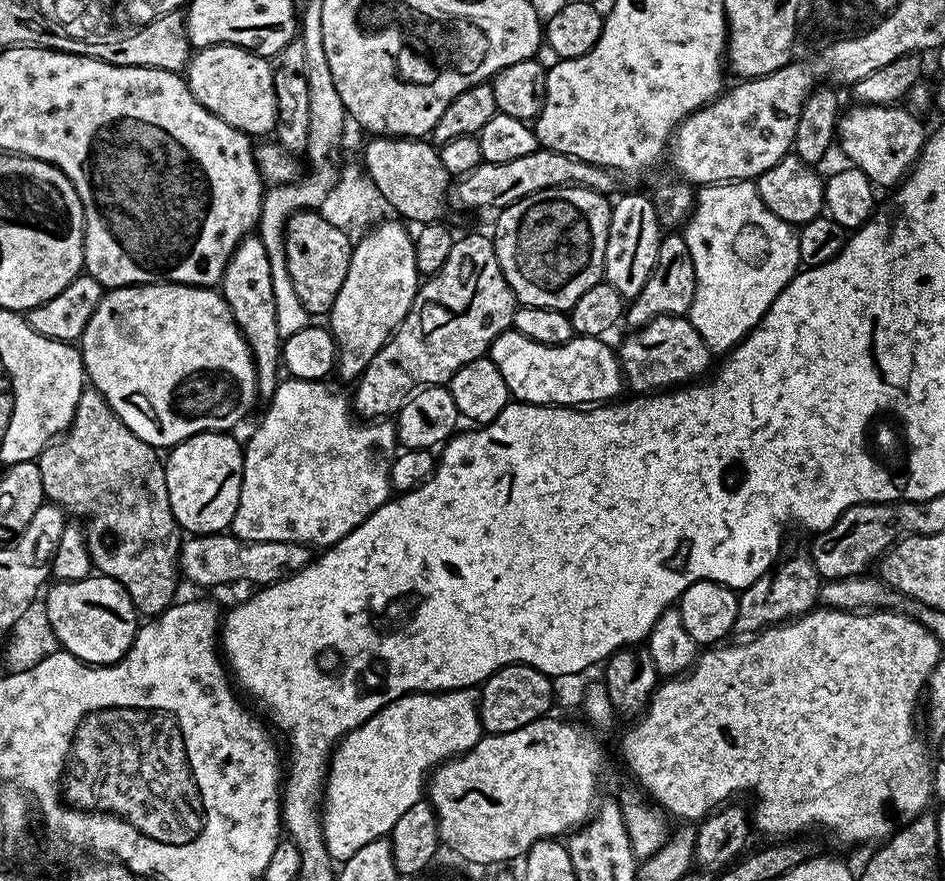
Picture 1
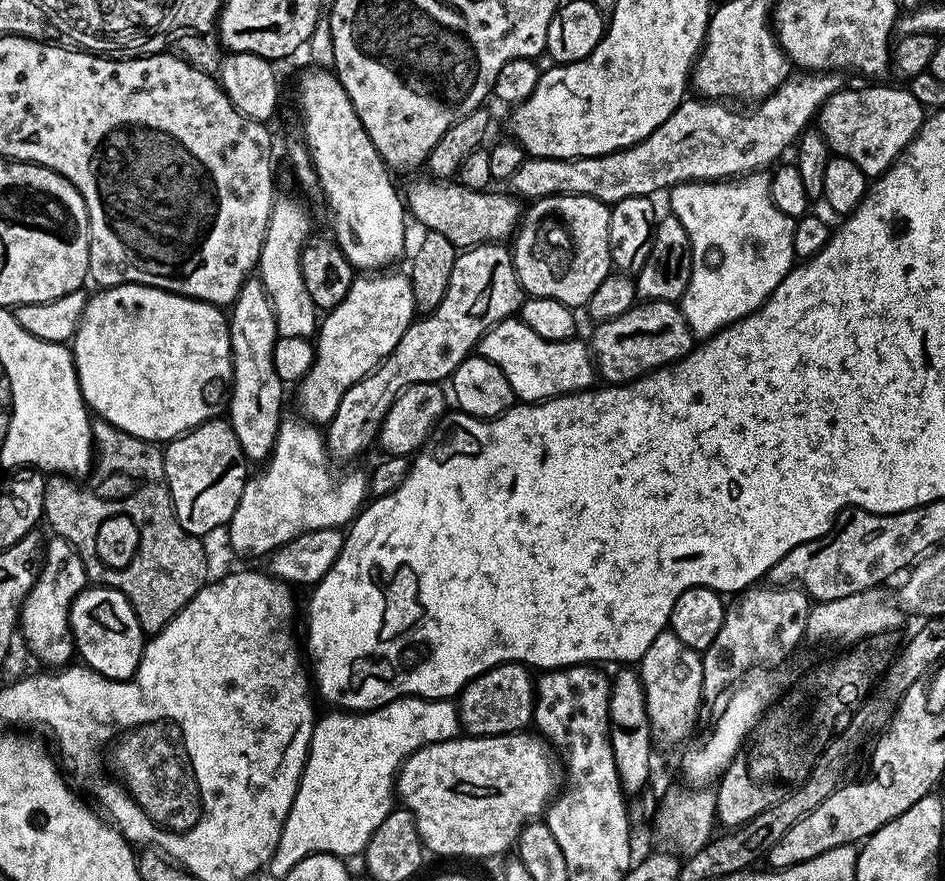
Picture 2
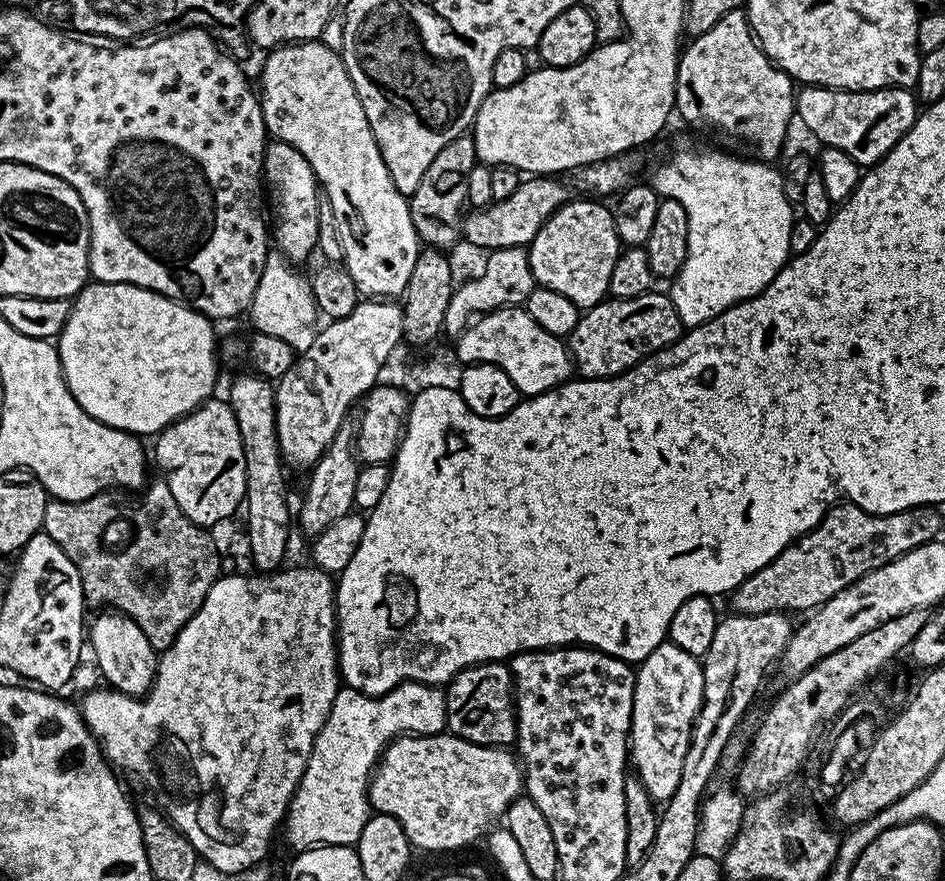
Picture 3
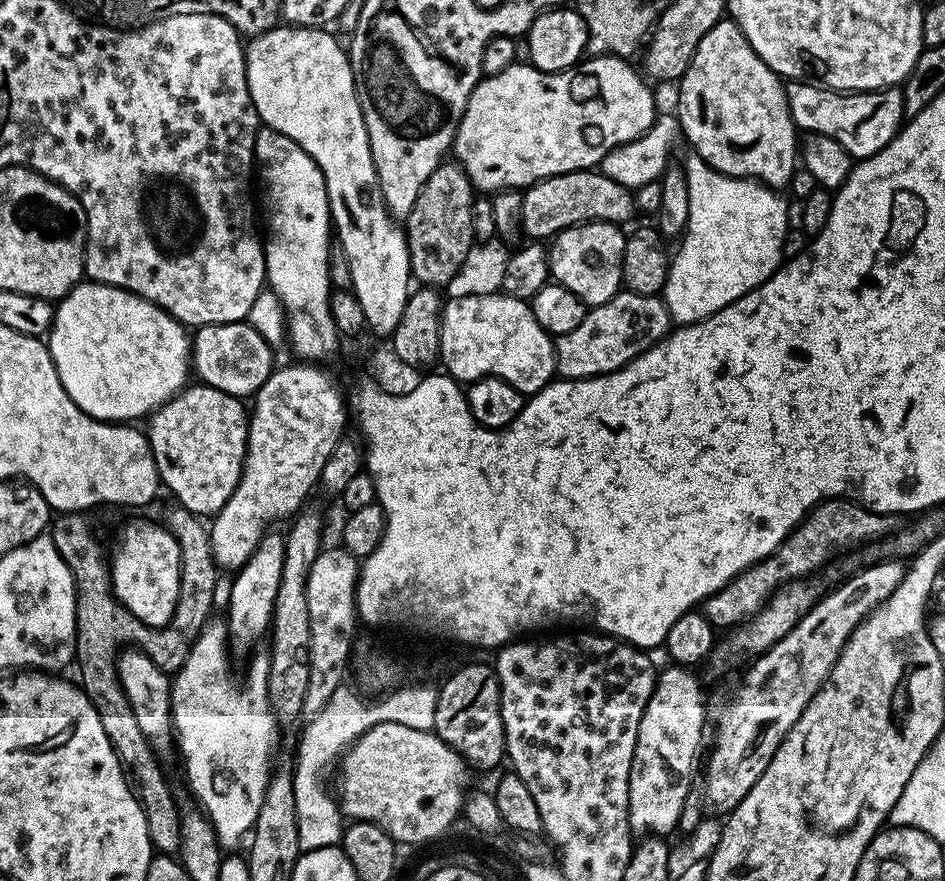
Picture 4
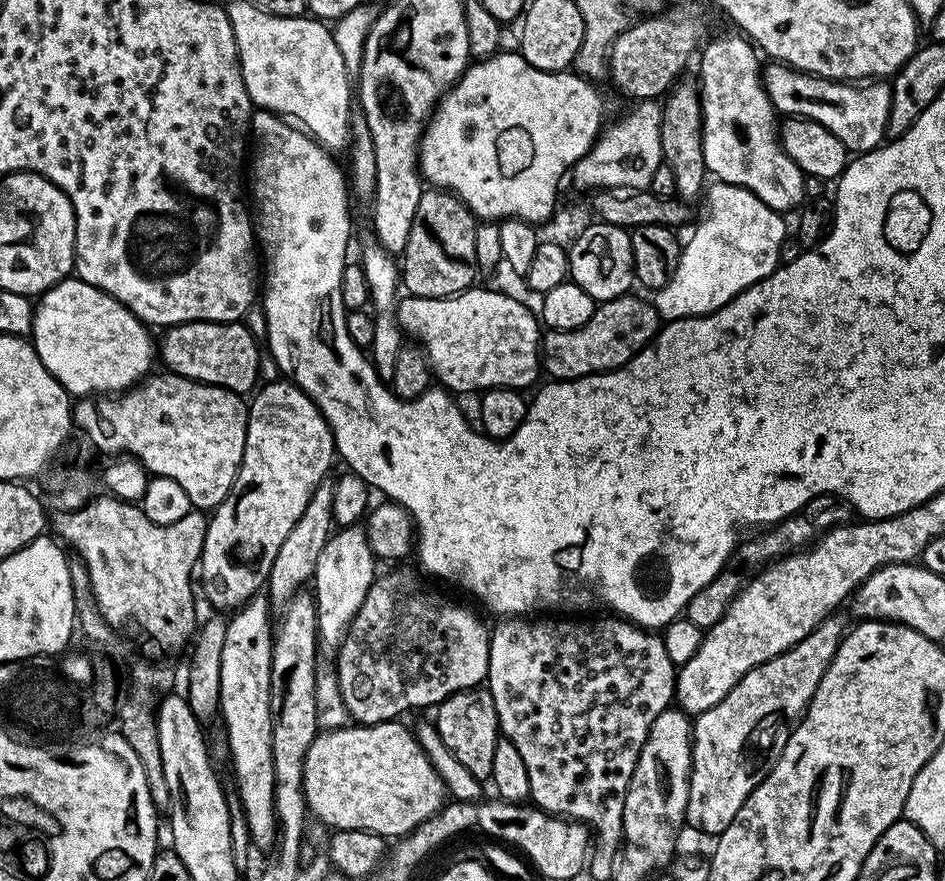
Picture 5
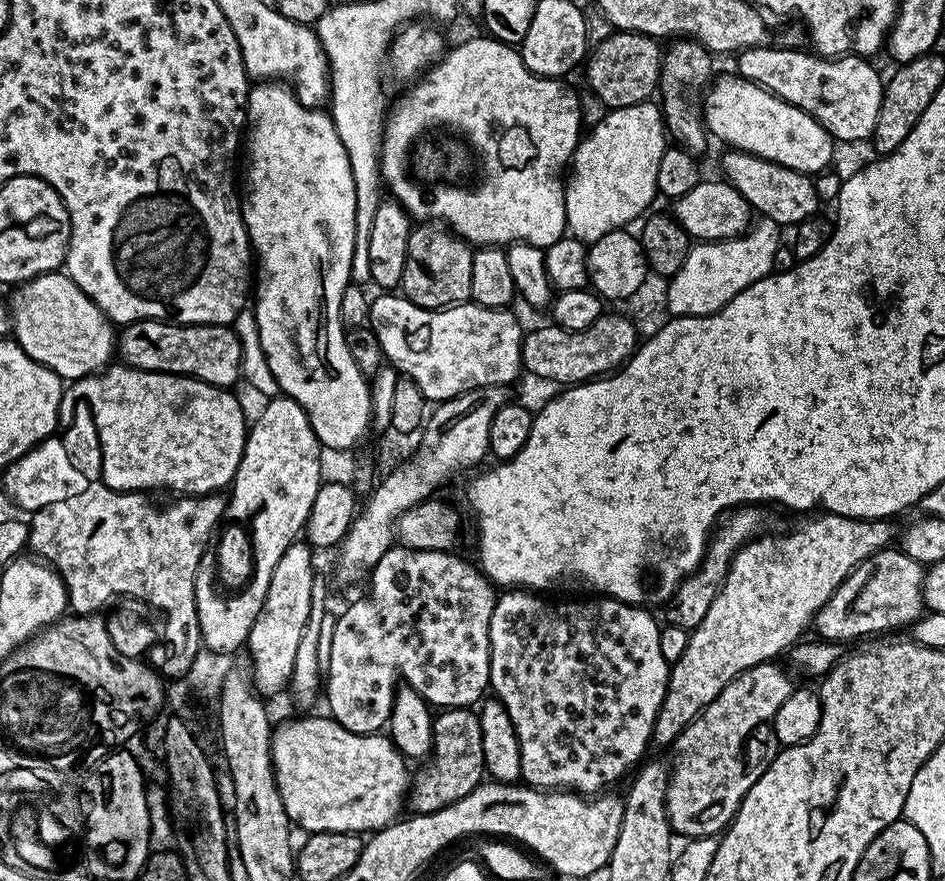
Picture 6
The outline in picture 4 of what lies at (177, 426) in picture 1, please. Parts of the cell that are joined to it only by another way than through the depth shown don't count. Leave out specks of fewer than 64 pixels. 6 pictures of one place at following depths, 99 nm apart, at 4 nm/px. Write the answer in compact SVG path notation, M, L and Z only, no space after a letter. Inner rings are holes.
M81 282L55 305L46 343L66 394L85 414L105 422L136 422L139 416L155 412L189 383L190 336L184 332L185 325L146 298L109 284Z

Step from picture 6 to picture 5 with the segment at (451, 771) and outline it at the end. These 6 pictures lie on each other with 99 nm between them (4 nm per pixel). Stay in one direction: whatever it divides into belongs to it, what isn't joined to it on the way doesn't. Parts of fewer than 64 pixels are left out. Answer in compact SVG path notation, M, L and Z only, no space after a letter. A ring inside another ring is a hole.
M481 686L462 690L446 698L434 708L434 723L438 734L442 734L442 742L474 774L484 782L492 775L494 766L494 746L502 739L498 714L494 710L494 698L488 693L487 687Z

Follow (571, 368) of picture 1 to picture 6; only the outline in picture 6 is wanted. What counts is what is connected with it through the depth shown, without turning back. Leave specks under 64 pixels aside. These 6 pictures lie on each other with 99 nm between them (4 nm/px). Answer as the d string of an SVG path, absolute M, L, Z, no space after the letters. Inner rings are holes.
M380 294L380 297L371 301L370 327L374 330L374 334L378 334L378 342L382 342L382 350L384 351L384 359L391 367L395 368L401 377L408 377L417 384L418 390L424 395L424 399L428 402L443 402L445 400L453 400L454 397L460 396L463 392L469 392L475 388L494 388L497 386L511 385L511 380L516 375L521 375L522 365L522 342L524 341L524 331L519 328L518 322L515 321L516 312L505 308L487 308L473 302L465 302L463 304L453 304L451 308L423 308L414 302L410 302L402 294Z

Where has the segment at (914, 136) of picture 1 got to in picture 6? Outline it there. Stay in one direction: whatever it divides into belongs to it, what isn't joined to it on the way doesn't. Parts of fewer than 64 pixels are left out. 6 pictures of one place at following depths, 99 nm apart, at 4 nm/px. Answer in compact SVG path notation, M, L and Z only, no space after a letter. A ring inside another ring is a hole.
M745 48L735 57L735 71L744 79L772 92L787 104L806 110L837 141L864 140L872 135L882 106L885 81L865 57L825 58L795 48ZM812 55L812 56L811 56Z

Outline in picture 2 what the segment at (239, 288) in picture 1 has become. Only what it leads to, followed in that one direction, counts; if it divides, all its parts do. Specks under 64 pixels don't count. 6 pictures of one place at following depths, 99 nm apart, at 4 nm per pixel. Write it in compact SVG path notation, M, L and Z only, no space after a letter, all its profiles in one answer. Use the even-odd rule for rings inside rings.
M249 278L240 287L238 298L234 298L226 319L232 351L232 390L226 419L238 438L238 446L242 446L245 458L250 462L264 462L274 450L280 433L286 385L278 378L274 366L274 346L278 339L274 306L259 278Z

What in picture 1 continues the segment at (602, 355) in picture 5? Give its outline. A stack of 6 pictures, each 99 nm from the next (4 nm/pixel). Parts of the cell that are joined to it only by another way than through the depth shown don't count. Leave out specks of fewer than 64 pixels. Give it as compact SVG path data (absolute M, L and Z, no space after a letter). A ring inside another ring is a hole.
M687 315L659 316L627 334L629 336L621 342L620 348L618 344L618 359L624 383L629 389L633 388L633 393L655 394L661 390L672 390L699 381L713 367L714 353L706 346L702 334L694 330Z

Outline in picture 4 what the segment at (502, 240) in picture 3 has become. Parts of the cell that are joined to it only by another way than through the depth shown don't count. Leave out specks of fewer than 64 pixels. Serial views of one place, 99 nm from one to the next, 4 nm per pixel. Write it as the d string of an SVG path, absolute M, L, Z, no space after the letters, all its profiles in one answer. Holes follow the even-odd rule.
M583 168L577 172L551 176L539 180L531 188L523 189L523 194L520 227L523 235L528 235L527 239L532 242L547 241L555 238L564 228L573 228L575 224L589 224L592 220L624 226L638 212L633 189L616 182L601 170Z

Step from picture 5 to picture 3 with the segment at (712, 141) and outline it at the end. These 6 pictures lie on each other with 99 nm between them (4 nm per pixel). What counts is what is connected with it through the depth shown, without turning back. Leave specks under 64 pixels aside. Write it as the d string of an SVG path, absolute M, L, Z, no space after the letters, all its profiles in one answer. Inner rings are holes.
M744 10L726 14L706 34L695 37L692 45L680 53L676 67L676 107L675 111L688 124L700 124L705 120L716 132L724 136L733 136L753 148L755 159L776 162L784 148L784 139L788 136L788 127L794 124L796 97L794 81L763 52L752 28L748 24L748 15Z

